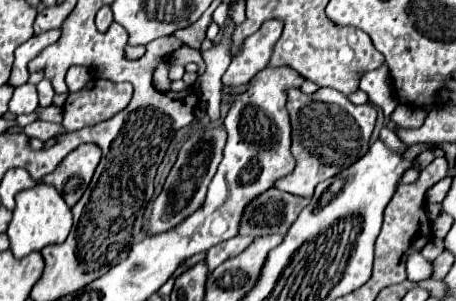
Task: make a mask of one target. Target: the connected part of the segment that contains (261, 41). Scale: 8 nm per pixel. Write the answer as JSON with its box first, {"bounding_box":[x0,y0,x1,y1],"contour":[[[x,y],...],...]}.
{"bounding_box":[223,19,283,87],"contour":[[[271,19],[265,21],[257,33],[245,39],[241,51],[237,51],[237,55],[231,59],[231,65],[223,75],[223,85],[239,87],[241,83],[249,81],[257,71],[261,71],[265,63],[269,63],[273,47],[281,37],[281,31],[283,31],[283,23]]]}

